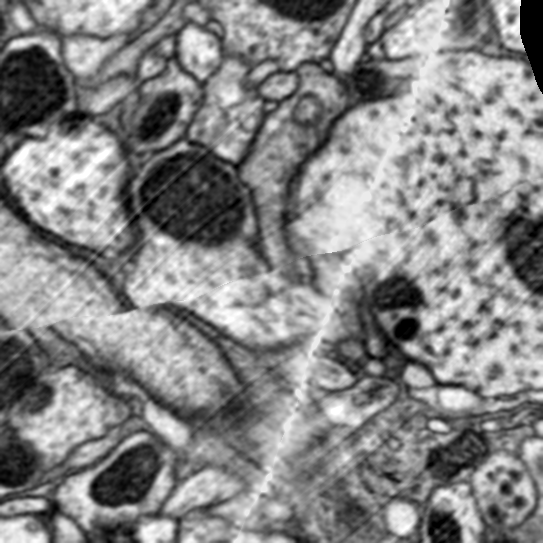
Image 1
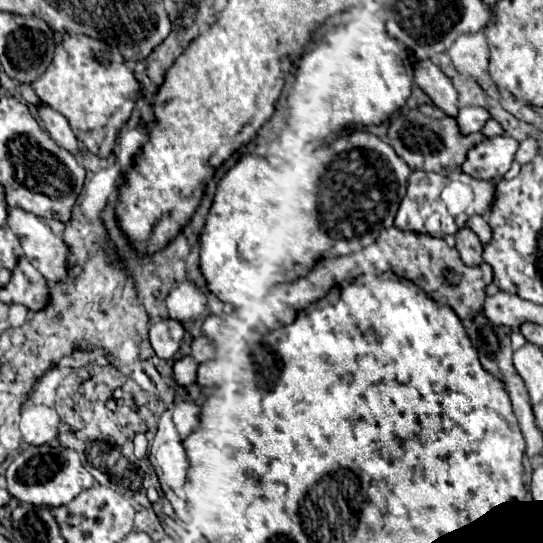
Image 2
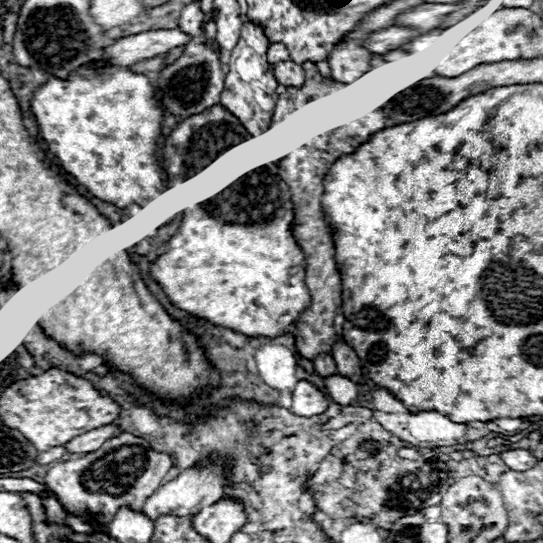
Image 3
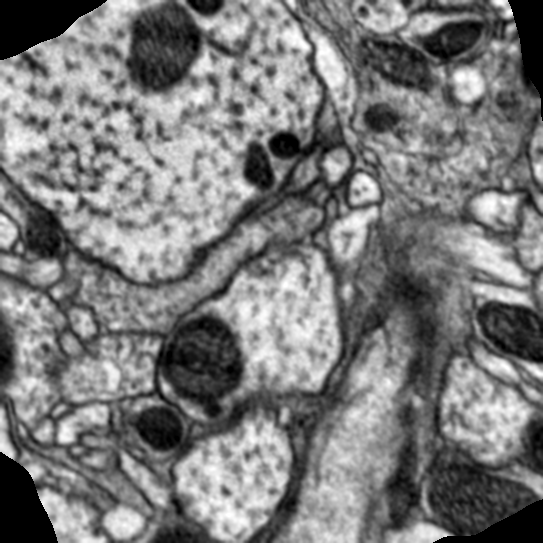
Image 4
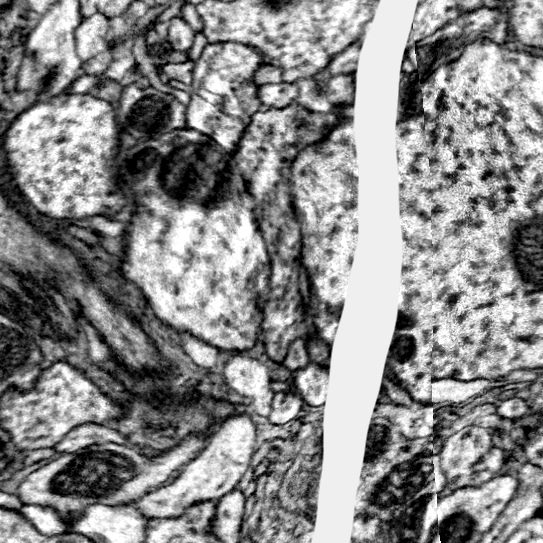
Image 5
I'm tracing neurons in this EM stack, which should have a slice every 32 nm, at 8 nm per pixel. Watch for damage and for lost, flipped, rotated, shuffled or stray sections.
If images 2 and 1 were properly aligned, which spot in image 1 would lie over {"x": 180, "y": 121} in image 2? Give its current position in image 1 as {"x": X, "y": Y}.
{"x": 111, "y": 332}

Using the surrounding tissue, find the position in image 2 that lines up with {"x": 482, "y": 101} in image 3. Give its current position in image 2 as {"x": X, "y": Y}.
{"x": 496, "y": 395}

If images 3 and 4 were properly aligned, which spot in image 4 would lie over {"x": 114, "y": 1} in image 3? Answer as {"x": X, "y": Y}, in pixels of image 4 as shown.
{"x": 119, "y": 523}

